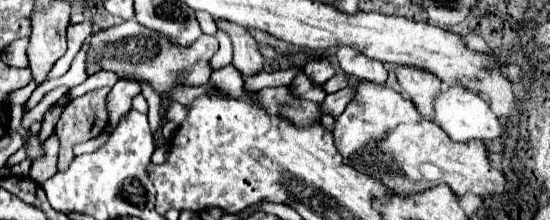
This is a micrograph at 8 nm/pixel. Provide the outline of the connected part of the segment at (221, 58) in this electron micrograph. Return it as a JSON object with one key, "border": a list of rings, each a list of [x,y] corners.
{"border":[[[229,41],[229,51],[219,51],[219,53],[211,59],[211,67],[213,67],[213,69],[219,69],[219,67],[231,63],[231,55],[233,55],[233,49],[231,49],[231,41]]]}

